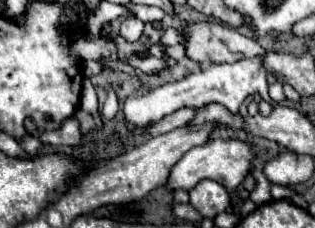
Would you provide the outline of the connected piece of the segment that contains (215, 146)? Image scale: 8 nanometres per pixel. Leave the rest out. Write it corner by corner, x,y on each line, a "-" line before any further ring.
212,139
204,145
192,147
174,167
168,177
166,187
170,189
184,189
190,191
198,181
202,179
214,179
220,185
224,185
228,191
236,191
246,175
250,173
250,163
256,159
256,149
252,143
240,141
240,139

